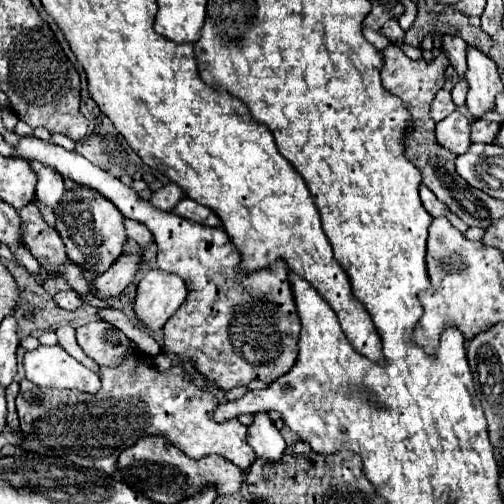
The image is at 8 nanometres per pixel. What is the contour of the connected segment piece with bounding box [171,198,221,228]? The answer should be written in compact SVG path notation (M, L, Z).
M191 198L179 200L179 204L175 204L175 208L171 212L177 214L177 216L185 216L185 220L191 220L191 222L197 222L197 224L203 224L203 226L221 228L221 222L217 220L217 216L207 206L201 206Z

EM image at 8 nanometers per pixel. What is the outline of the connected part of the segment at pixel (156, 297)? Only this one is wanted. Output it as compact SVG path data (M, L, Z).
M149 270L137 286L135 316L145 328L159 332L179 310L185 296L187 286L179 276L163 270Z

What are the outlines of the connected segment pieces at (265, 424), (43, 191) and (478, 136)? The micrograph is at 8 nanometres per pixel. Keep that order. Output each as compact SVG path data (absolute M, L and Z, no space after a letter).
M267 412L253 414L253 424L247 430L249 430L247 434L249 446L257 452L259 458L265 458L269 462L281 460L281 454L287 444Z
M29 162L29 166L37 176L37 198L45 206L53 208L61 200L61 196L65 192L63 176L59 176L59 172L55 172L55 168L49 168L49 166L41 164L41 162Z
M473 120L471 122L471 142L491 144L495 140L495 132L499 132L497 122L489 122L489 120Z

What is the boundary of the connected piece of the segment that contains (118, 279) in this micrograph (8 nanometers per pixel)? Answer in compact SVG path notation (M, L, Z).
M123 254L107 272L99 274L93 282L91 288L95 288L95 292L101 298L113 298L119 296L135 278L137 270L139 270L139 256L133 254Z

